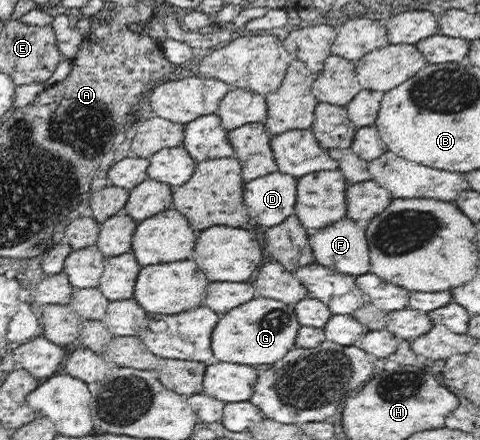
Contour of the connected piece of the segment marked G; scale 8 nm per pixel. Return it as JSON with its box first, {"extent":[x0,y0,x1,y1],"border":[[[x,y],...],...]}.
{"extent":[211,296,301,367],"border":[[[255,296],[252,300],[230,309],[218,319],[211,334],[213,361],[251,367],[274,364],[294,348],[301,324],[293,306],[270,297]]]}

